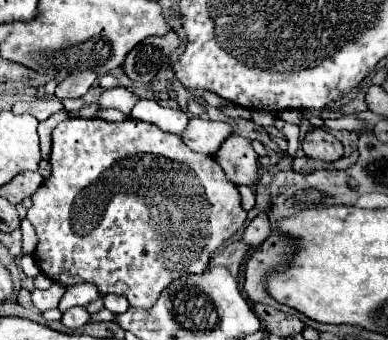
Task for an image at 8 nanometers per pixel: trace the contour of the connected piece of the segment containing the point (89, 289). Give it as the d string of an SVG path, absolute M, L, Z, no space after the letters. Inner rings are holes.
M76 283L76 285L68 287L68 291L64 293L58 309L64 313L74 305L88 305L96 299L100 299L100 291L94 283Z

